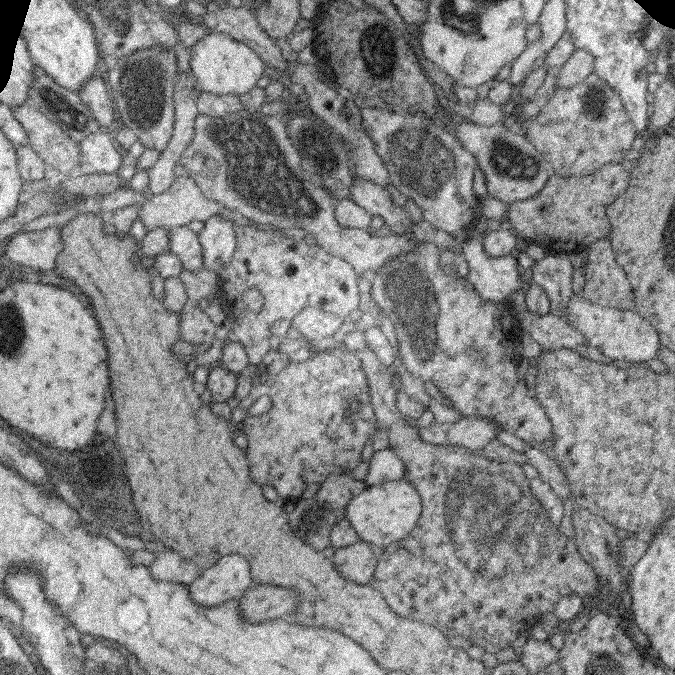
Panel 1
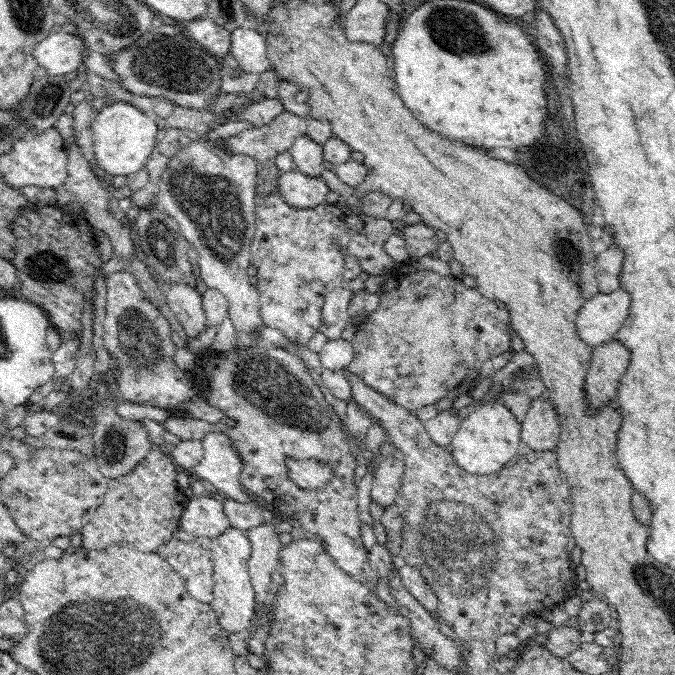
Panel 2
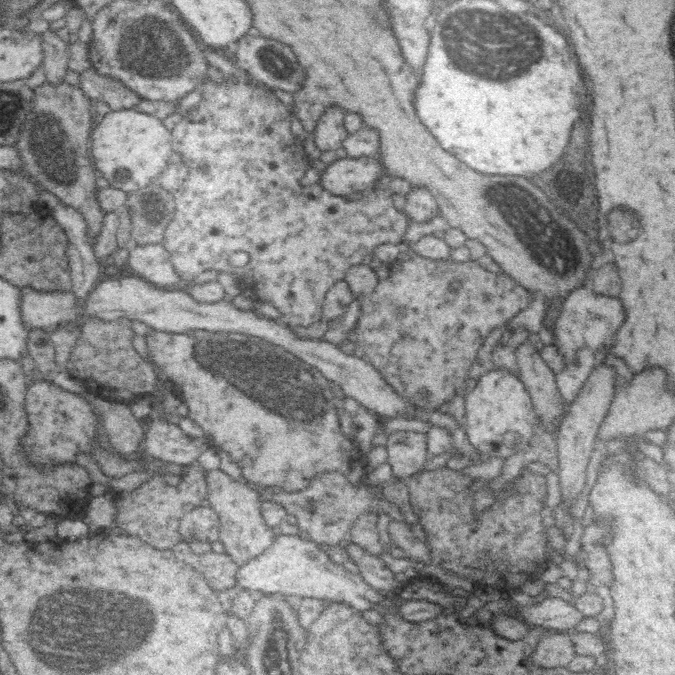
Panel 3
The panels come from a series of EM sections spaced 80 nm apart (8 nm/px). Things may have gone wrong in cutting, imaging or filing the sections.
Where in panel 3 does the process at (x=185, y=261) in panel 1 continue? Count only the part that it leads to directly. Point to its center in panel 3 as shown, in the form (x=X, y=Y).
(x=330, y=131)

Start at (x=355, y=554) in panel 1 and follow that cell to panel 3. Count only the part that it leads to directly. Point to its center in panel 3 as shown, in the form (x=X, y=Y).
(x=540, y=383)

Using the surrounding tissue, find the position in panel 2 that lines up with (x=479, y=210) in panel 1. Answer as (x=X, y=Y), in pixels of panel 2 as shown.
(x=168, y=425)

